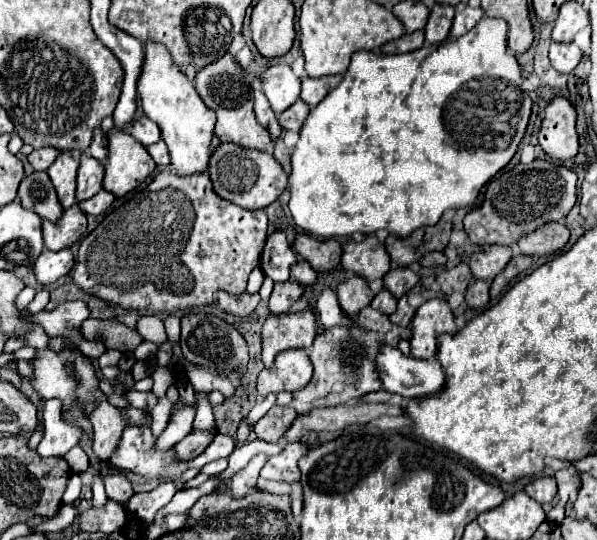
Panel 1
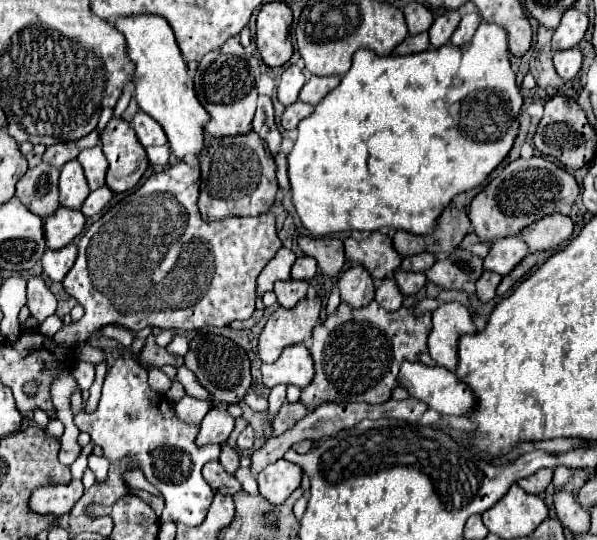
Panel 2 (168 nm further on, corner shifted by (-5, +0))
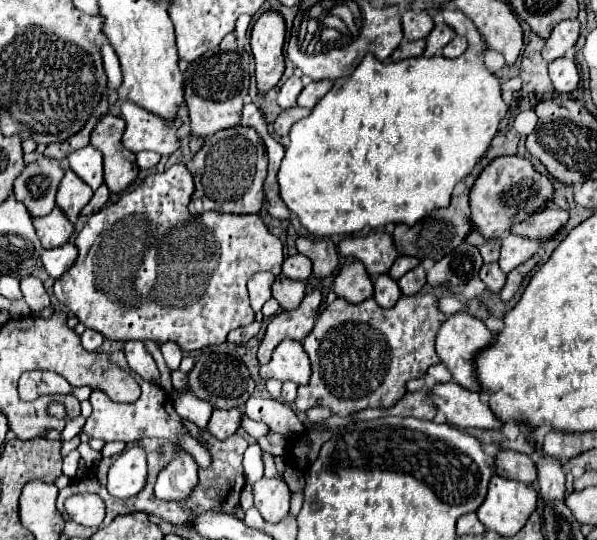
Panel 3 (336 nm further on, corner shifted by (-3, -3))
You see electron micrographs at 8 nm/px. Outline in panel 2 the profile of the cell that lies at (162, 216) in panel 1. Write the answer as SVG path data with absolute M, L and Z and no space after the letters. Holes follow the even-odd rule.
M185 161L157 171L135 193L111 207L81 235L77 261L63 279L63 287L79 301L79 305L83 305L85 315L81 321L61 327L61 337L53 337L59 347L75 349L105 325L121 325L133 331L141 331L147 325L187 331L207 325L223 327L235 319L251 317L255 311L255 279L281 247L275 233L275 217L263 213L259 217L229 217L213 223L203 221L197 207L199 181L199 167L191 167Z

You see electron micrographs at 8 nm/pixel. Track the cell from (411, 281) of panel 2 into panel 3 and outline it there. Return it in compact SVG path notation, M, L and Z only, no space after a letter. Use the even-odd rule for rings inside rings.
M419 264L417 268L413 268L413 270L409 270L405 276L401 276L401 280L397 282L399 284L399 288L401 288L401 292L405 294L405 296L413 296L413 294L417 294L423 286L425 286L425 270L423 270L423 266Z

